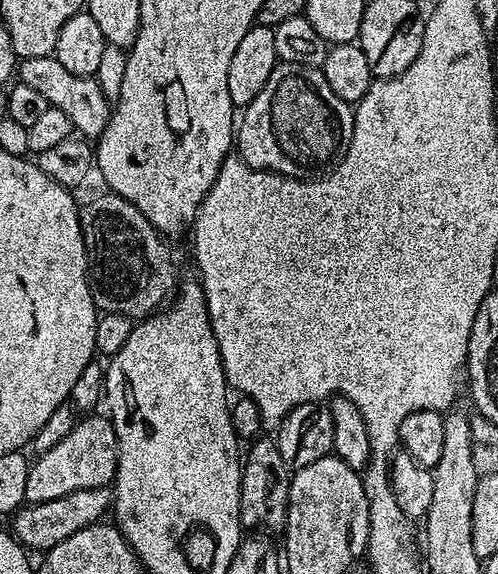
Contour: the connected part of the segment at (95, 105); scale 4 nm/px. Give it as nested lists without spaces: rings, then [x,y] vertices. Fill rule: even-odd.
[[[45,55],[21,60],[16,72],[16,79],[17,82],[36,89],[36,93],[44,93],[44,97],[50,102],[51,107],[60,109],[60,113],[66,114],[68,121],[72,121],[74,131],[79,136],[94,141],[104,133],[110,120],[112,103],[111,100],[104,97],[104,89],[100,89],[98,82],[91,76],[68,73],[68,69],[64,69],[64,65],[60,65],[60,61],[53,55]]]

